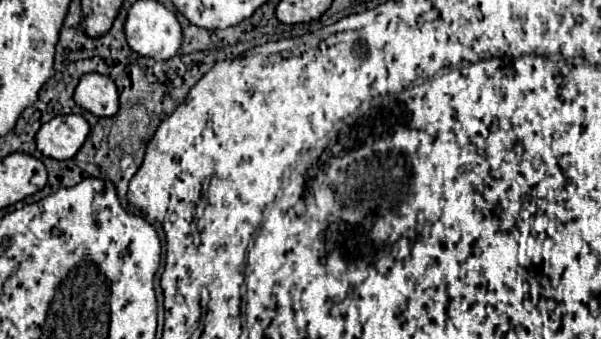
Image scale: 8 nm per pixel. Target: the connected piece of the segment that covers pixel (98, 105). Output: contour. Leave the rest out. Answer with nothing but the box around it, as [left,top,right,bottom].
[74,72,118,116]

